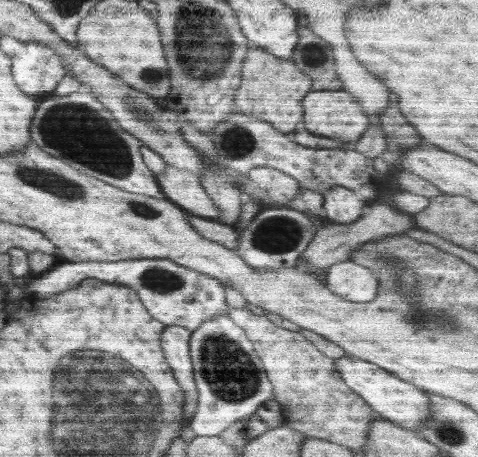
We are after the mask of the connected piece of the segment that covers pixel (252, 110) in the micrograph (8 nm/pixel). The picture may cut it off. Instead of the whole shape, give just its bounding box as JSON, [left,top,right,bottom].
[234,46,313,133]

